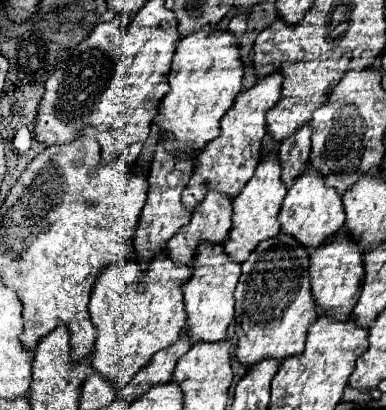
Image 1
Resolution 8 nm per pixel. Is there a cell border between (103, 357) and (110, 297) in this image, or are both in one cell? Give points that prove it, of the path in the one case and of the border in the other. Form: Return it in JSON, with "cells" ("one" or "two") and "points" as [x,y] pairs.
{"cells":"one","points":[[112,315]]}

